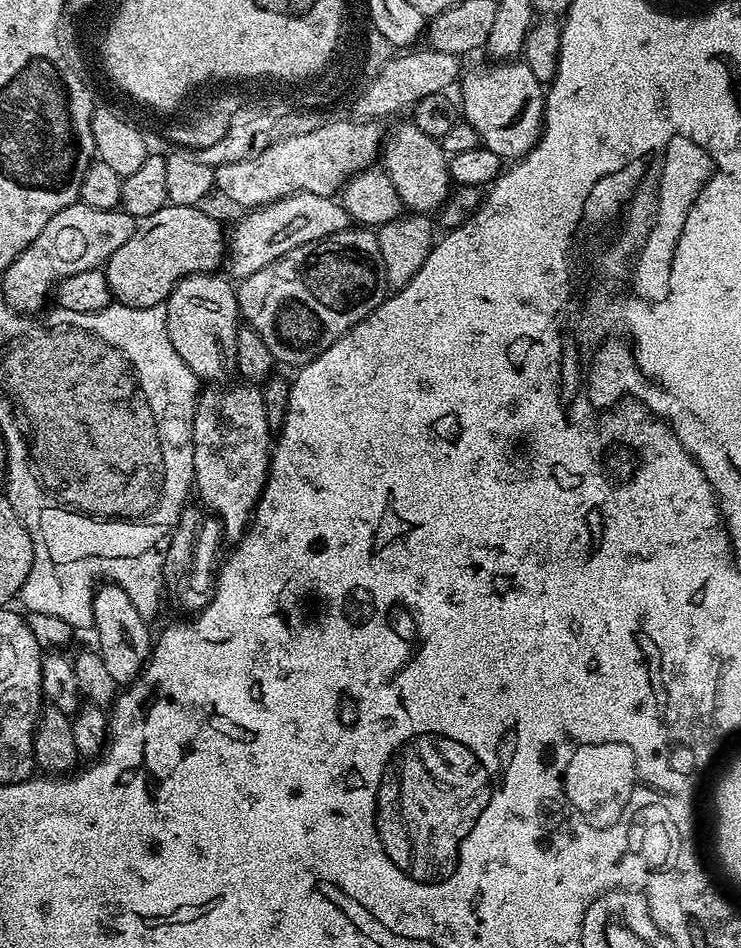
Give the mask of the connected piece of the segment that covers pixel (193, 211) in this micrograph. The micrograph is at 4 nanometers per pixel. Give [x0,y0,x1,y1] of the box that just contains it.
[103,204,226,308]

